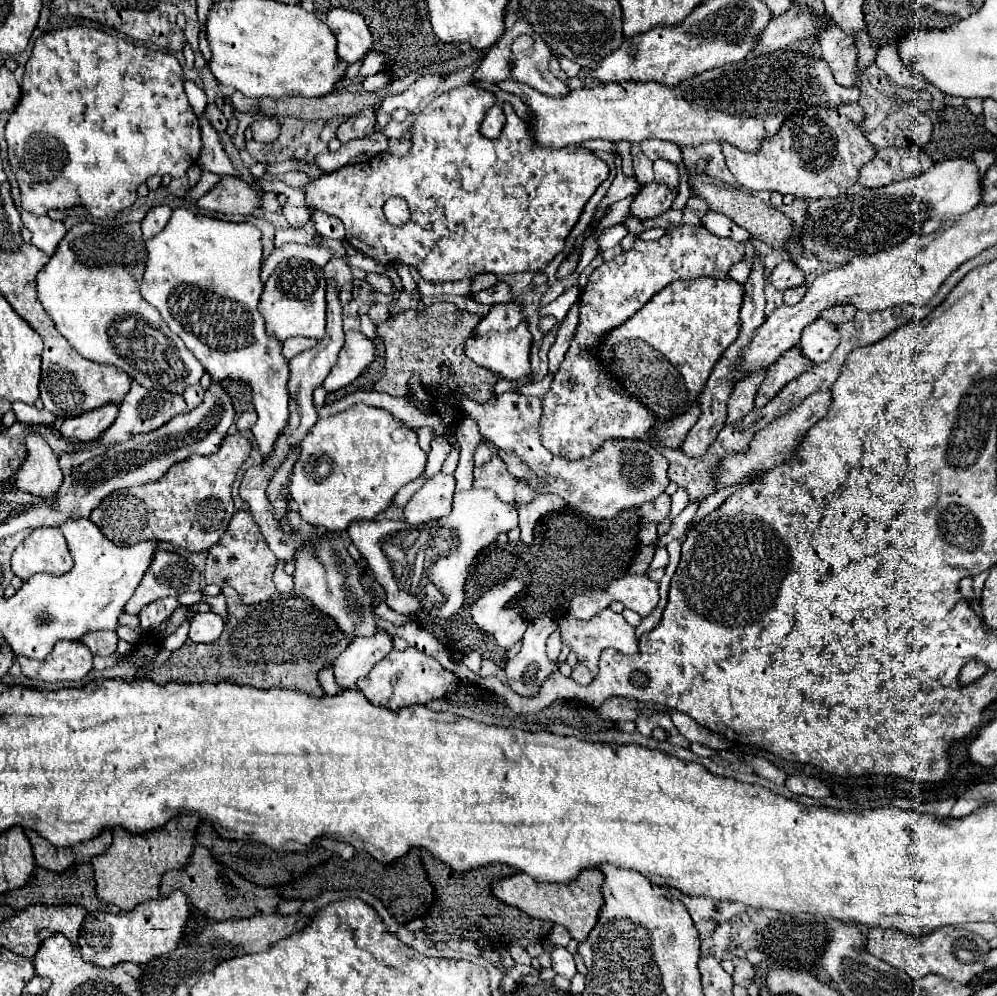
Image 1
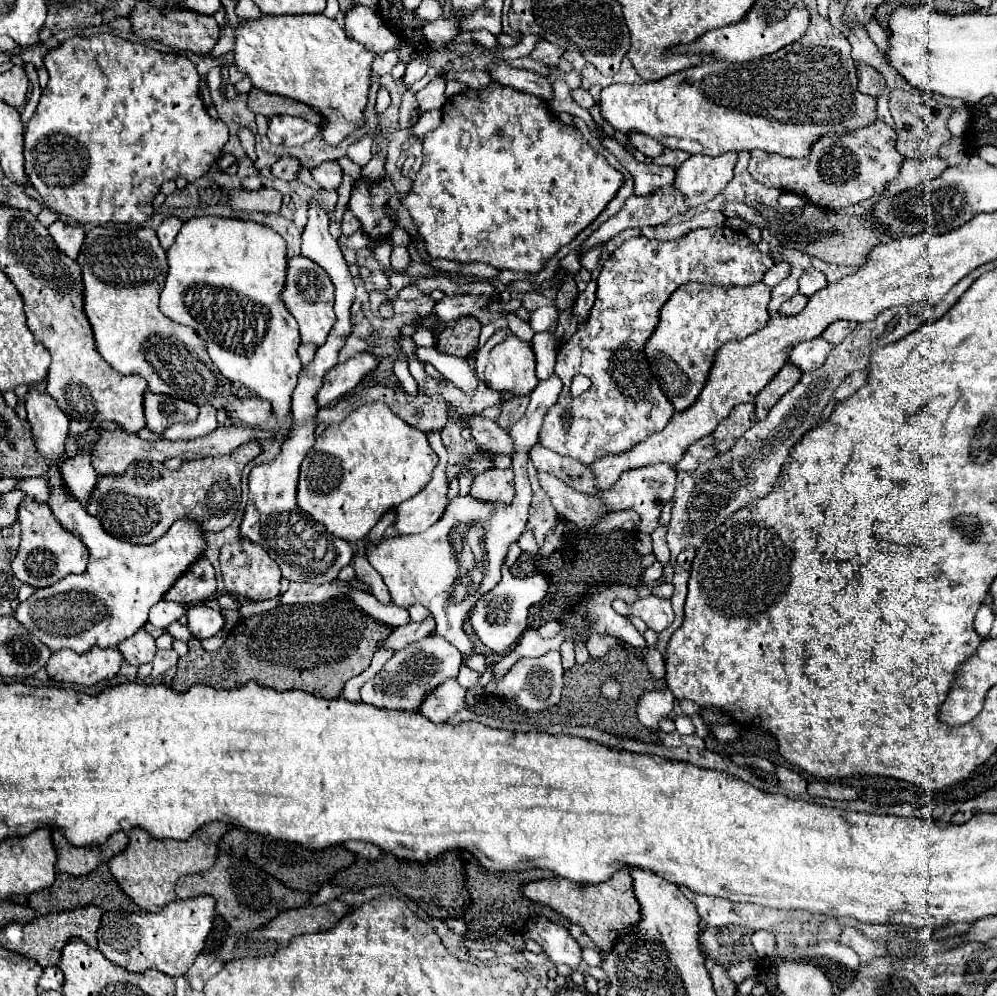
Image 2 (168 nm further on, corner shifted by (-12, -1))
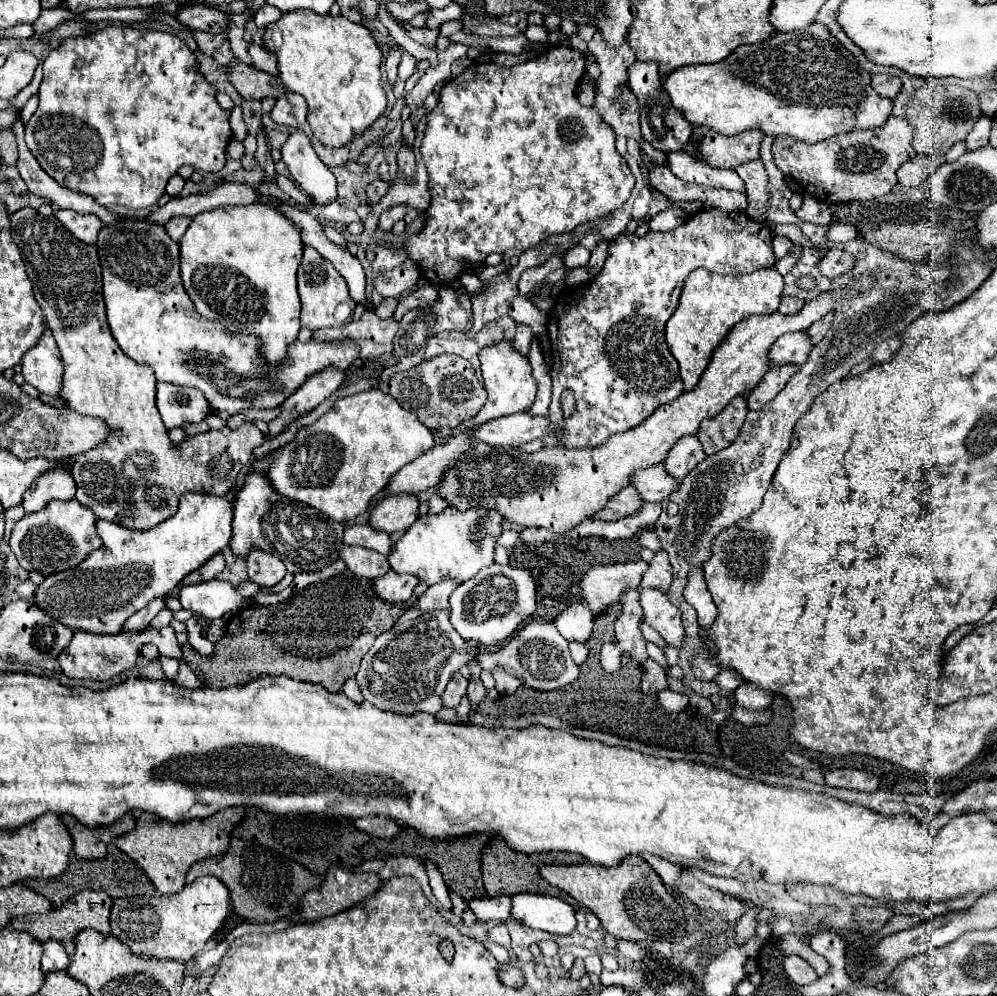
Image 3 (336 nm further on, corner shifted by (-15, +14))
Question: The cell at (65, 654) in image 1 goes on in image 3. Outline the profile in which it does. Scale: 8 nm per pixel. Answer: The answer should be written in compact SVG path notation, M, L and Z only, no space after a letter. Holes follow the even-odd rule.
M165 626L161 630L145 630L145 632L119 632L115 636L95 636L89 632L73 632L73 638L69 646L57 656L61 670L69 678L89 678L89 680L109 680L129 668L135 666L135 660L143 648L143 644L155 644L161 650L161 656L173 656L181 660L181 646L177 644L175 632L171 626Z

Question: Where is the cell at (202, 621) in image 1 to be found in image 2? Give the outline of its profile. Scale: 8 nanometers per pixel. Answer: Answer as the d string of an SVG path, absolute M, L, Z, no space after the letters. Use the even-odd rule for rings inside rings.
M204 603L190 605L186 617L188 617L188 629L190 629L192 637L196 637L196 639L208 639L208 637L216 635L224 625L222 615L214 609L206 607Z

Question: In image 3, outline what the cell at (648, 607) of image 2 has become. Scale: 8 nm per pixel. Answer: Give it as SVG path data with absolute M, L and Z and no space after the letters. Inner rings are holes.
M643 588L639 602L645 612L645 622L653 626L667 644L679 648L683 644L681 612L675 604L669 602L667 594L657 588Z

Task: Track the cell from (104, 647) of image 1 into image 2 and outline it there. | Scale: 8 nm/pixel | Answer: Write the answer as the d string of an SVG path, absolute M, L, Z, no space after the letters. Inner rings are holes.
M140 629L140 631L136 631L136 635L126 639L124 643L120 643L118 649L122 651L126 663L132 663L138 667L138 665L150 663L154 659L156 643L154 643L154 637L146 629Z

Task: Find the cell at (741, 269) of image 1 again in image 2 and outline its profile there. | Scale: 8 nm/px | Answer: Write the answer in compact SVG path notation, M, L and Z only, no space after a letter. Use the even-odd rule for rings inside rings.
M778 261L778 263L764 275L762 283L768 285L768 287L774 287L774 285L778 285L784 277L788 277L788 273L790 273L790 263L788 263L788 261Z

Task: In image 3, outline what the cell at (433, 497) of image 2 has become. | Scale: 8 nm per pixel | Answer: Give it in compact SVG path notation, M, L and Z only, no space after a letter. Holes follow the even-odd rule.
M391 494L377 502L369 524L377 530L407 530L419 516L419 500L413 494Z

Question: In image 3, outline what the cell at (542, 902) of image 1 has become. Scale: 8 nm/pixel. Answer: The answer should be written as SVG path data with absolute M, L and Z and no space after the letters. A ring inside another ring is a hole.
M627 856L619 866L613 868L603 868L603 866L593 866L593 864L577 864L577 866L541 866L539 874L551 884L561 890L565 890L569 896L573 896L579 904L583 904L587 910L591 910L599 922L601 928L621 940L631 940L631 942L653 942L653 940L667 940L667 942L679 942L685 934L685 914L683 906L665 890L663 882L659 876L655 876L655 870L641 858L641 856Z

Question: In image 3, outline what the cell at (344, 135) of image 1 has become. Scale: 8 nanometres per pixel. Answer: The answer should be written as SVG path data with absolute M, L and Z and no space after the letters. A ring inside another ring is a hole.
M393 50L387 56L387 60L385 60L385 72L387 72L387 78L389 78L391 86L397 82L397 64L399 64L399 58L401 58L401 54L397 50Z

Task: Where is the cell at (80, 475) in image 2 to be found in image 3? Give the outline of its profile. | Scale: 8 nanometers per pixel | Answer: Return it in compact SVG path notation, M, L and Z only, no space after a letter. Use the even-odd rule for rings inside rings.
M55 462L53 468L45 470L23 496L23 508L27 514L39 512L49 500L71 500L75 498L77 484L71 476L69 462Z

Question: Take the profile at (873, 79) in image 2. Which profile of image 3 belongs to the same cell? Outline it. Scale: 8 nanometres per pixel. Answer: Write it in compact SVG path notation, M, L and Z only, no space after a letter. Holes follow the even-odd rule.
M875 74L871 76L871 86L877 94L885 98L895 98L897 92L901 90L901 78L897 76L885 76L885 74Z

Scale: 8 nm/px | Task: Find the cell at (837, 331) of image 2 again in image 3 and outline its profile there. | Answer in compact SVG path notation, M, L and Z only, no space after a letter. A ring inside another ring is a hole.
M827 314L827 316L823 316L819 322L815 322L815 324L811 324L811 328L807 328L807 334L811 336L811 340L813 340L813 344L817 344L825 334L827 334L827 330L831 328L831 324L833 324L833 318L835 318L835 314Z

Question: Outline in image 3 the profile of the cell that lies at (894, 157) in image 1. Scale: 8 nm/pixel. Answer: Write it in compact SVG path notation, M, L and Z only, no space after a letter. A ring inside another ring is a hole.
M915 156L913 160L905 162L897 176L899 176L899 182L907 188L919 188L923 184L923 180L927 180L927 176L931 172L935 172L935 168L939 168L941 162L933 162L931 156Z

